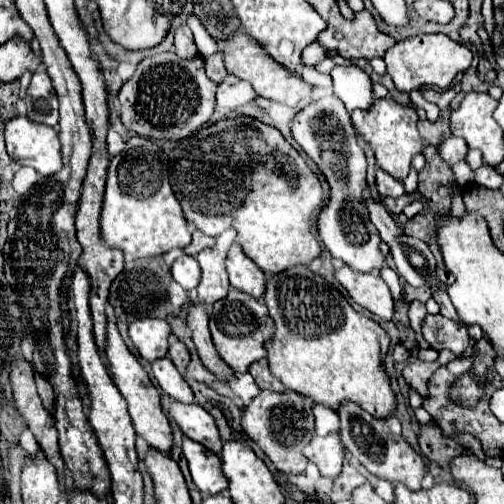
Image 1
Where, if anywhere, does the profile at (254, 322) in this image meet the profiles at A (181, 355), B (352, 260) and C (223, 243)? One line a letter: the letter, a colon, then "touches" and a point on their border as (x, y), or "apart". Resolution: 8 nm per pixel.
A: apart
B: apart
C: touches (223, 298)

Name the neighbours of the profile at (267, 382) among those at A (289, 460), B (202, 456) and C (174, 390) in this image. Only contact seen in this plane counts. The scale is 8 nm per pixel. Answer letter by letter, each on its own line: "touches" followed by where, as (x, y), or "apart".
A: touches (272, 390)
B: apart
C: apart

